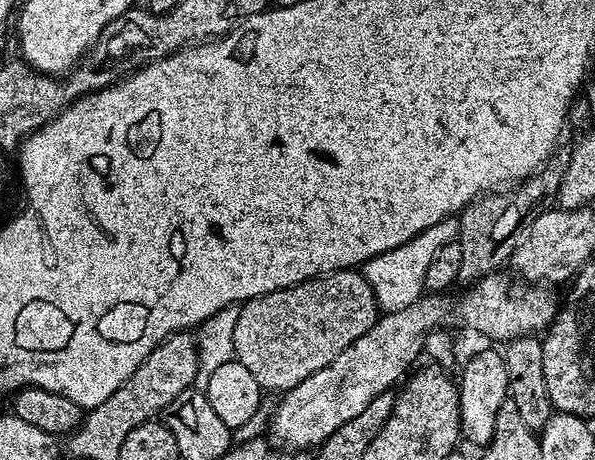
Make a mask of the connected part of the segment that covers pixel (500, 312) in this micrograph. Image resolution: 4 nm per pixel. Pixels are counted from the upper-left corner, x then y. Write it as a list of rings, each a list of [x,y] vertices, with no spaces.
[[[490,274],[481,277],[472,285],[473,288],[457,304],[457,316],[473,332],[482,332],[489,340],[508,342],[520,336],[541,334],[548,329],[555,319],[552,308],[552,291],[541,286],[526,287],[526,292],[516,288],[502,274]]]

